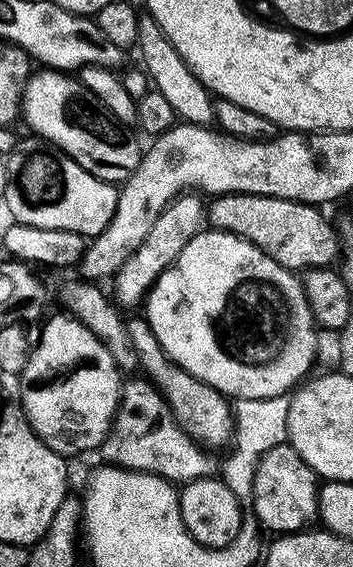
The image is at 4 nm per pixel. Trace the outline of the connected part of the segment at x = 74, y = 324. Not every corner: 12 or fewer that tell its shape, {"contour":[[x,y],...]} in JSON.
{"contour":[[80,319],[37,335],[18,402],[59,455],[102,448],[121,372]]}

